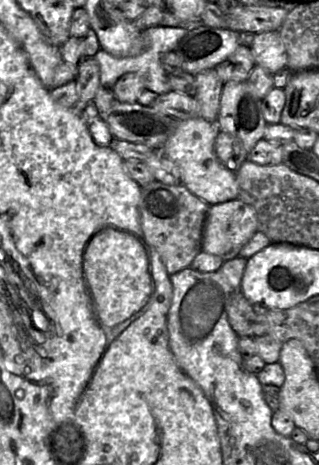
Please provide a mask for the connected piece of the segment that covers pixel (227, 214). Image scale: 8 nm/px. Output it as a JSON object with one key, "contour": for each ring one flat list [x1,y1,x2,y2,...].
{"contour":[[241,198,211,205,204,225,202,251,223,261,234,259,256,231,256,210]]}

